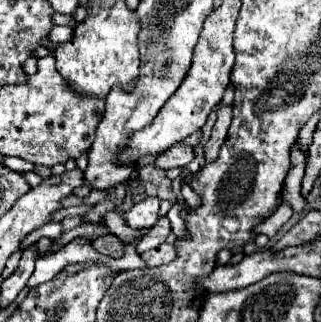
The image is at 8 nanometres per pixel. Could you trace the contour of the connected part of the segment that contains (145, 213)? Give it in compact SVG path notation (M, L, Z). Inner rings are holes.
M146 196L144 200L136 202L128 212L124 212L122 218L134 230L152 228L156 224L156 220L158 220L158 206L160 206L160 198Z

